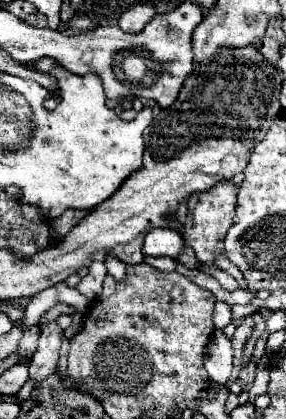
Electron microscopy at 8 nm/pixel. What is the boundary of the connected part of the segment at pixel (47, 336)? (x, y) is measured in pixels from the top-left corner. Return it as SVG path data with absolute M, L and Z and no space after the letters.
M57 320L47 322L41 326L41 338L39 338L39 348L31 358L29 366L29 378L35 378L37 382L45 380L51 372L57 368L59 360L59 348L63 340L63 330L59 328Z

